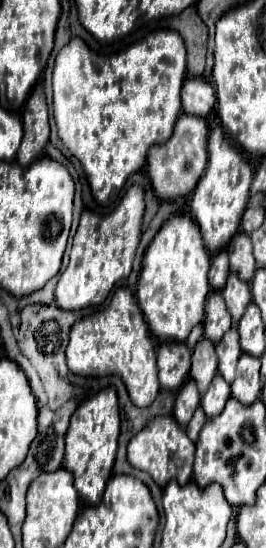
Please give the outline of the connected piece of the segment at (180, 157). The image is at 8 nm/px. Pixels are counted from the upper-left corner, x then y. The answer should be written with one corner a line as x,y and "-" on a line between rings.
181,114
181,118
177,118
173,136
161,146
149,148
147,176
159,200
175,200
175,198
183,198
189,192
193,192
193,186
197,186
197,178
201,178
201,170
205,170
207,134
209,134
209,128
207,128
205,118

